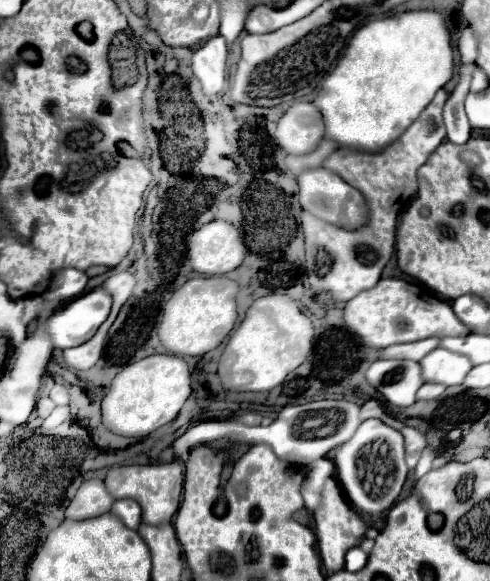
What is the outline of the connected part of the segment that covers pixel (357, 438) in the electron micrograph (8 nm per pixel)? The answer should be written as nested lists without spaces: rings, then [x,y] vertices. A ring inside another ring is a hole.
[[[364,420],[354,436],[340,444],[334,450],[334,466],[336,466],[336,476],[352,502],[352,506],[360,514],[384,514],[386,510],[392,508],[396,498],[402,492],[402,486],[406,482],[408,466],[404,462],[404,438],[398,430],[382,424],[380,420]],[[378,452],[382,452],[382,462],[378,460]],[[382,466],[382,472],[378,468]]]

